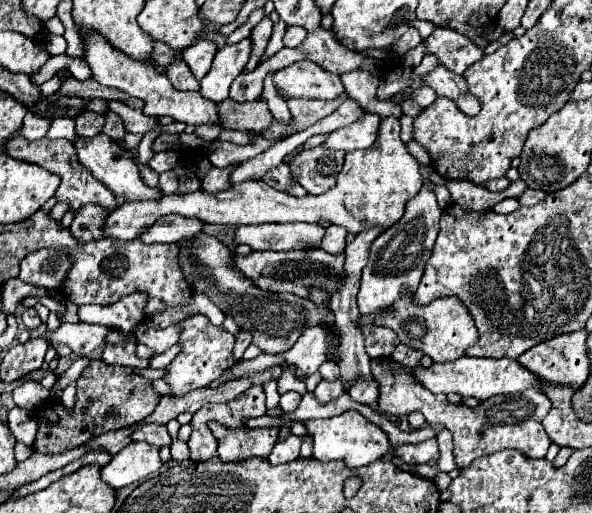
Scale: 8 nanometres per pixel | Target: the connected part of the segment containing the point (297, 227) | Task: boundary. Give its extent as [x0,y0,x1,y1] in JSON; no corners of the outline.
[236,224,326,250]

